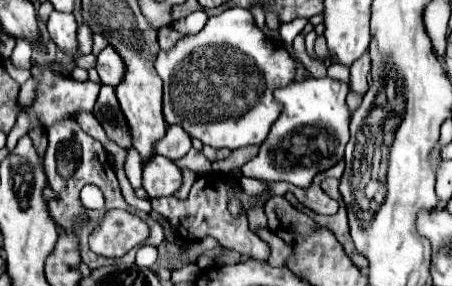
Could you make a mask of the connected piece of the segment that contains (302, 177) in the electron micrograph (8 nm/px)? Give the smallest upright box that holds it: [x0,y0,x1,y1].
[243,79,349,187]

